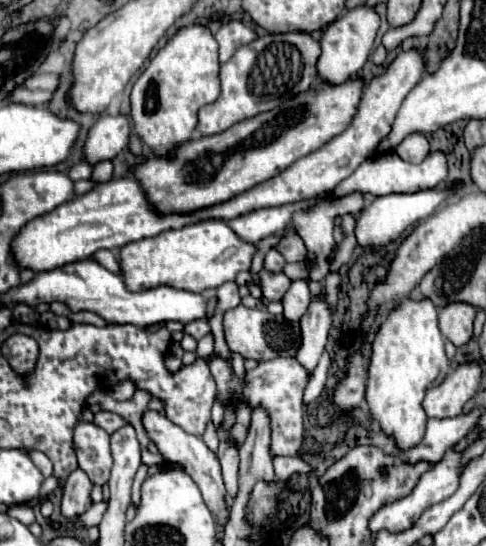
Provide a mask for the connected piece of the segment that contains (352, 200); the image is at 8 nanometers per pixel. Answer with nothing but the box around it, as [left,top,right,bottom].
[293,194,365,280]

